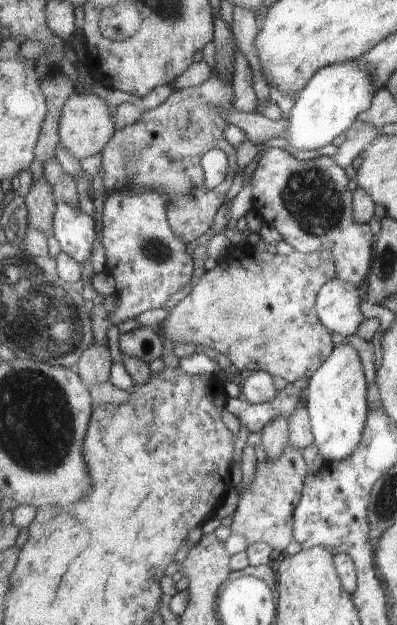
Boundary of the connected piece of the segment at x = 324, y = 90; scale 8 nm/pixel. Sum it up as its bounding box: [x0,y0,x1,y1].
[287,58,380,150]

